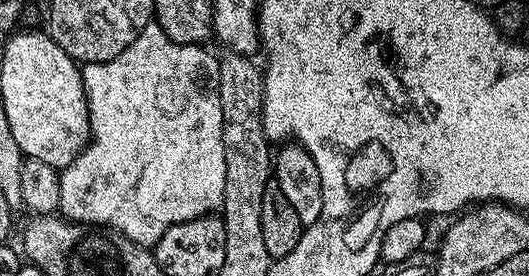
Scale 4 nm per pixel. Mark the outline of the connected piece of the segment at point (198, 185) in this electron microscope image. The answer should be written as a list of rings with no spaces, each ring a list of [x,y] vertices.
[[[152,20],[139,33],[137,40],[108,62],[89,62],[82,67],[83,91],[87,93],[87,110],[91,137],[82,152],[63,167],[59,175],[61,184],[61,200],[59,210],[70,222],[86,223],[96,227],[115,230],[146,248],[154,247],[157,240],[173,224],[188,222],[194,218],[206,218],[223,209],[223,193],[225,192],[225,144],[223,143],[223,113],[221,112],[221,96],[219,95],[219,64],[220,59],[214,58],[203,44],[177,44],[165,36],[159,23]]]

